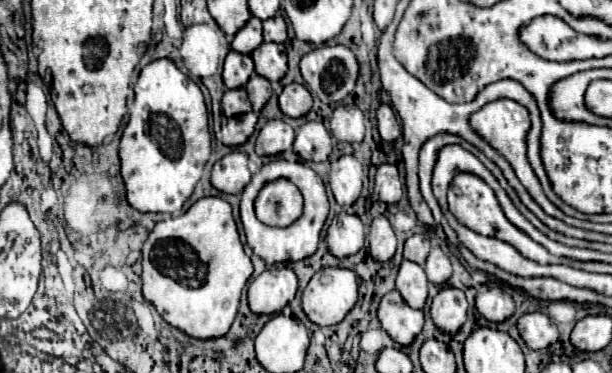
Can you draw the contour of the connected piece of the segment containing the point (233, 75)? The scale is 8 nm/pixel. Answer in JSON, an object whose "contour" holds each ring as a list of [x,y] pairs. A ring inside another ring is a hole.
{"contour":[[[231,50],[225,58],[223,68],[223,82],[227,88],[241,88],[247,84],[249,76],[253,74],[253,60],[247,54],[239,54]]]}

